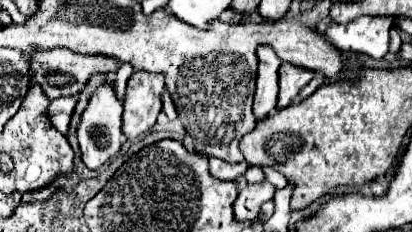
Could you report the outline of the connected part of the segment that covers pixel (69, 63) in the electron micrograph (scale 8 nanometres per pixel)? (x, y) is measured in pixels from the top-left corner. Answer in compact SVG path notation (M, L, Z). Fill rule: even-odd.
M58 47L52 51L34 51L34 59L30 63L30 83L38 83L46 91L48 99L58 99L58 97L76 95L90 75L114 73L114 71L118 71L116 59L108 59L102 55L78 55L70 49Z

